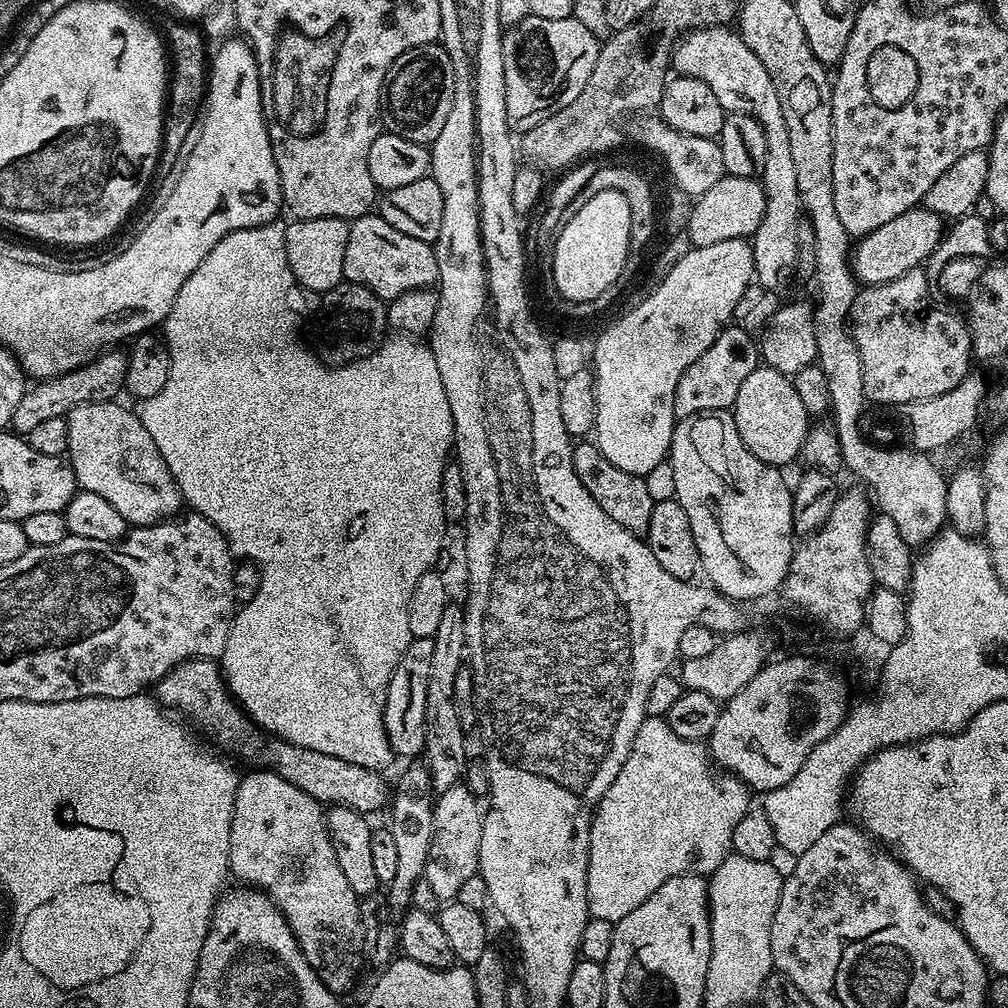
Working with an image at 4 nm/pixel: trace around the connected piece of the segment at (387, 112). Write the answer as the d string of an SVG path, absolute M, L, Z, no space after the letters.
M436 42L424 44L420 48L411 48L395 60L384 79L382 124L387 131L398 134L402 138L410 138L410 142L430 146L436 141L438 134L442 134L442 126L446 126L446 114L450 114L450 106L453 102L454 66L446 50Z

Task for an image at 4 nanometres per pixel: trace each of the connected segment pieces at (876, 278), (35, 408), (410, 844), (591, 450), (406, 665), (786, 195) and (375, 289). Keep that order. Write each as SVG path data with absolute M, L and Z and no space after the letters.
M917 206L906 210L906 214L898 214L886 226L878 226L870 234L859 237L850 253L852 273L861 285L890 282L910 270L921 267L932 260L932 251L942 243L946 229L945 217L934 214L929 208Z
M105 350L96 359L83 364L80 368L56 376L53 380L33 383L22 394L22 402L14 406L11 431L16 434L26 434L50 418L67 417L73 408L83 404L106 404L115 401L119 397L116 395L125 391L124 379L128 369L128 356L116 351L120 350Z
M412 762L408 769L401 774L396 780L396 788L394 784L394 791L390 796L390 809L392 808L392 822L390 822L390 829L394 836L395 850L398 853L398 867L394 873L392 883L387 885L386 899L389 909L404 910L412 903L412 891L415 888L415 884L418 883L421 877L424 875L424 867L426 866L427 854L430 851L431 844L431 832L434 826L434 814L432 813L434 803L434 789L432 786L432 779L428 773L427 768L423 763Z
M580 442L573 447L572 457L574 458L574 474L582 478L582 486L590 490L594 502L618 522L626 530L637 534L647 533L650 526L650 514L654 503L654 495L648 489L649 481L642 476L626 474L626 470L618 470L614 462L610 462L600 452L600 447L594 442Z
M430 636L426 638L413 638L410 646L406 650L406 654L402 654L402 662L398 662L398 667L394 670L394 678L390 678L390 686L386 694L386 706L384 707L384 725L388 727L388 741L392 743L393 753L397 757L412 756L408 758L416 758L424 751L424 723L426 722L426 685L430 683L430 658L434 654L434 642Z
M728 26L693 28L681 36L672 50L671 67L681 76L693 76L706 82L706 86L714 90L714 98L718 98L725 113L752 116L762 126L762 134L766 134L766 166L762 166L758 177L764 186L764 213L750 243L756 267L755 283L761 284L765 290L780 288L796 272L800 249L798 222L802 218L802 209L794 157L790 155L790 134L786 130L786 118L782 118L778 90L774 90L774 82L770 82L770 74L766 74L766 66L762 66L758 54L746 46L739 31Z
M379 214L359 216L348 226L344 280L366 286L366 290L378 294L380 300L393 300L415 288L437 283L436 249L418 238L410 238L410 234L402 234L402 230L394 230Z

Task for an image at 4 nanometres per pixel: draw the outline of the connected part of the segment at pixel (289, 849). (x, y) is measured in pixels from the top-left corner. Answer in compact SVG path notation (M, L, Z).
M256 770L260 772L252 772L241 775L240 785L236 791L234 798L234 818L230 822L230 850L228 851L228 871L233 877L237 876L241 885L255 889L257 892L264 892L273 902L276 903L277 910L283 914L284 921L290 926L290 930L294 934L294 938L300 947L300 953L306 958L306 962L310 962L310 966L316 971L316 977L328 987L331 992L337 994L345 994L356 984L356 979L360 976L360 963L365 963L364 954L364 934L362 926L362 918L360 917L360 900L357 894L350 888L346 882L345 875L338 864L338 854L334 854L334 846L330 842L330 834L326 830L326 822L324 821L325 809L315 800L310 798L310 794L306 794L306 790L298 790L298 786L294 786L290 782L286 782L286 778L282 778L278 773L271 770Z

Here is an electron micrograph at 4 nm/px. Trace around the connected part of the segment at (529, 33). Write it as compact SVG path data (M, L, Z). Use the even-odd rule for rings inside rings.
M528 15L524 20L509 27L502 35L502 70L506 82L506 118L508 127L513 133L529 132L538 122L550 118L550 114L558 114L566 106L582 94L586 82L590 78L590 70L594 70L594 62L598 62L601 41L582 22L574 17L542 18Z

